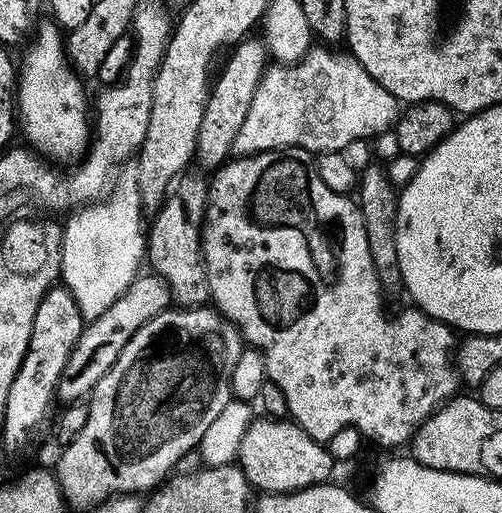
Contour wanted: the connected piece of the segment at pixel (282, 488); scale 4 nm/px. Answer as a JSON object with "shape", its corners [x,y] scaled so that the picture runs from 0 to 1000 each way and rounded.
{"shape":[[[518,813],[502,817],[484,846],[472,895],[506,953],[526,961],[580,961],[661,934],[671,903],[649,867],[624,858],[584,819]]]}

